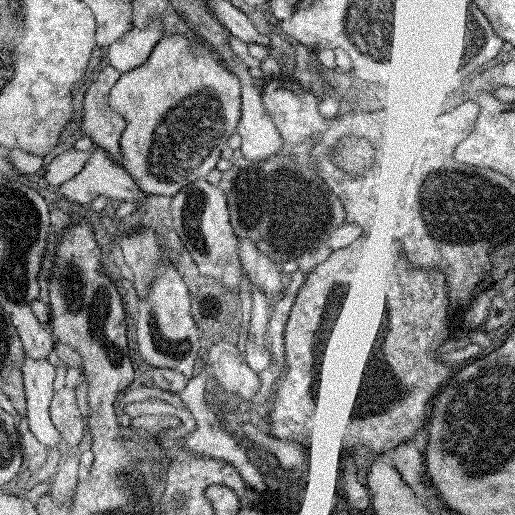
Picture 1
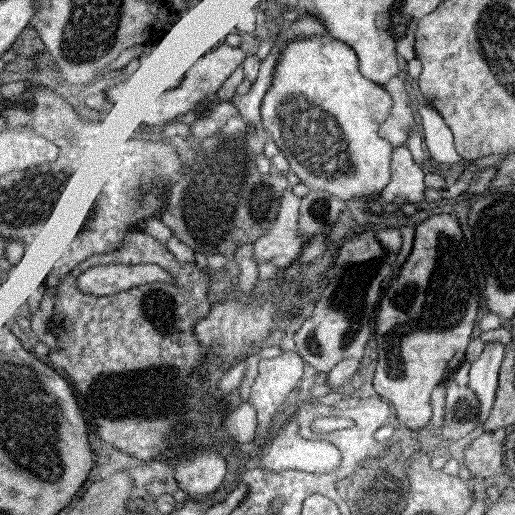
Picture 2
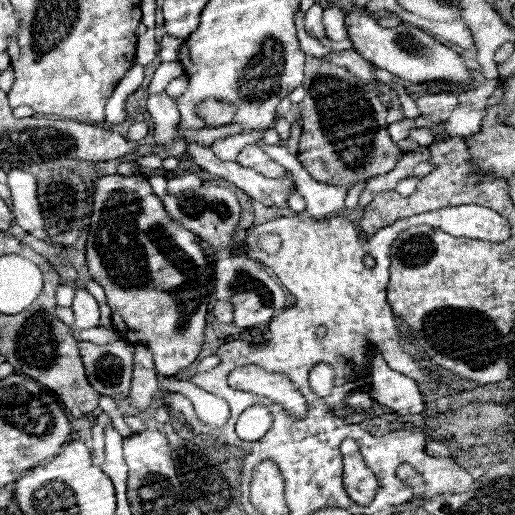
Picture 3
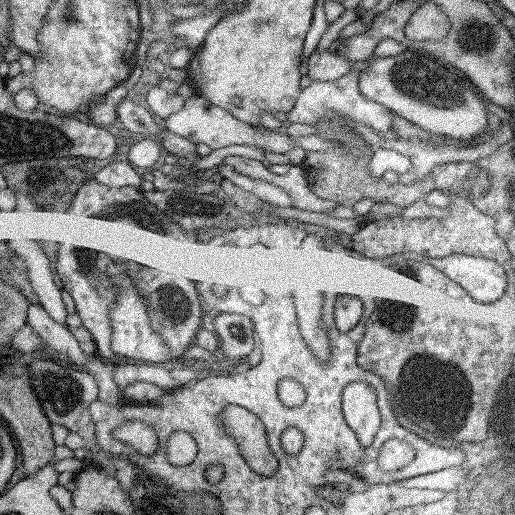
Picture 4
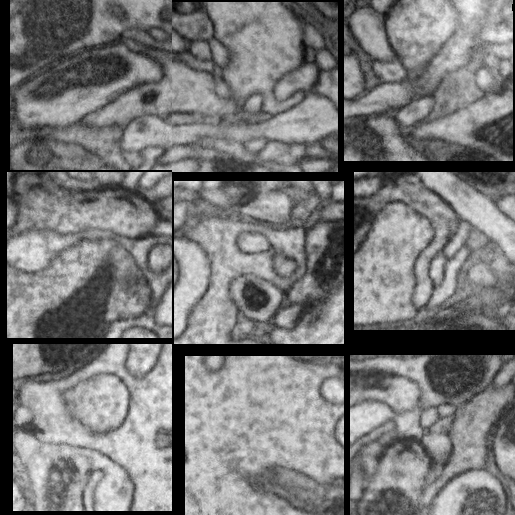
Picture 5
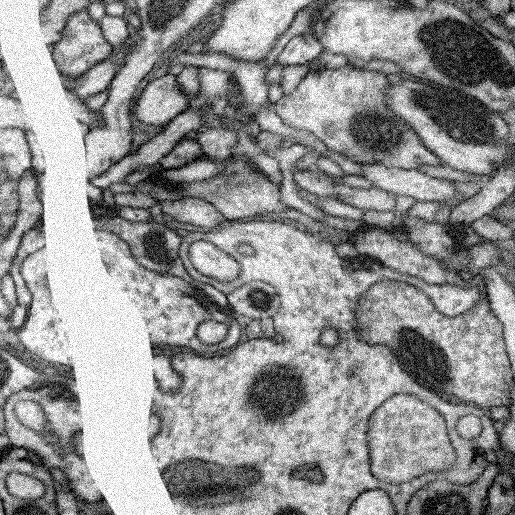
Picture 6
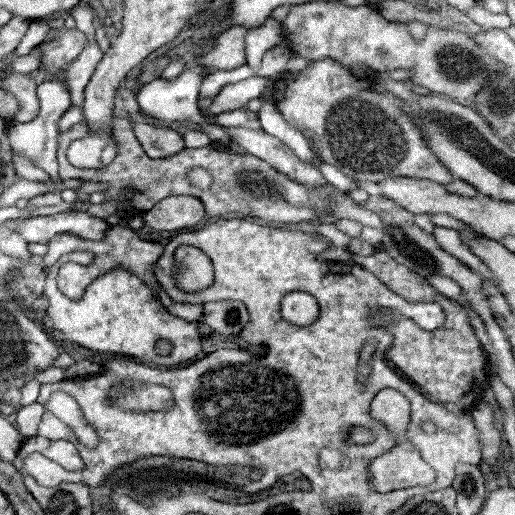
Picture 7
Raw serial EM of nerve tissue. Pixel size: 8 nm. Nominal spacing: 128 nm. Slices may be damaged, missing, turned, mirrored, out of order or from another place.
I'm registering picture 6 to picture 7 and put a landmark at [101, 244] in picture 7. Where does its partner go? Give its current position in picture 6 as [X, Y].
[122, 237]

